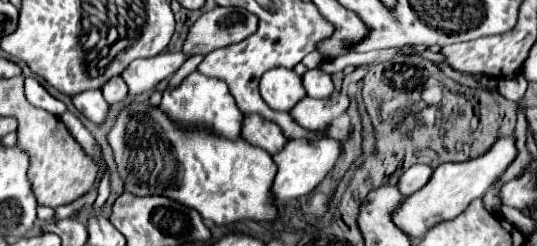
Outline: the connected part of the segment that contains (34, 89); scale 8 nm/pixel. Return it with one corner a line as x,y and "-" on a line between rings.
25,77
25,97
31,105
39,107
39,109
45,109
49,113
53,113
55,117
59,117
63,111
67,111
65,103
61,103
59,99
51,97
45,87
35,79
35,77

